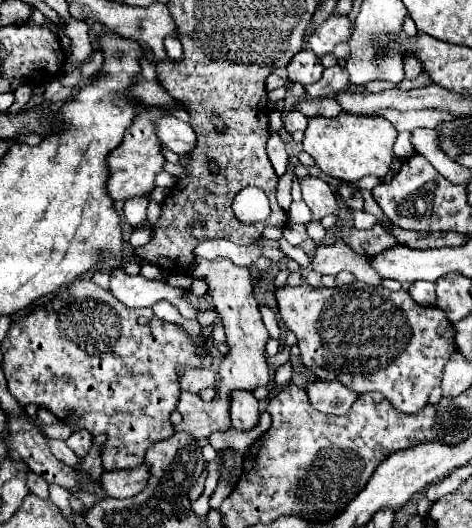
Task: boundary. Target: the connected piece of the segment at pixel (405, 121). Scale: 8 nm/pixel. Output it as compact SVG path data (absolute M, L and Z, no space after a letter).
M381 109L381 111L375 111L375 115L385 117L387 121L391 121L397 131L413 131L417 127L435 129L439 123L453 119L449 113L443 113L443 111L411 111L411 113L401 113L401 111L395 111L395 109Z

